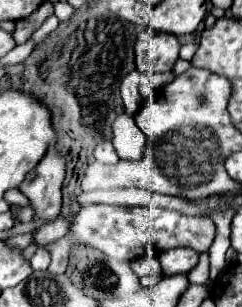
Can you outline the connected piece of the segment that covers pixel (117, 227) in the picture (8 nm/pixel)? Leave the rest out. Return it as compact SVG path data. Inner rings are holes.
M87 204L79 210L75 216L71 230L47 244L51 252L51 274L63 274L69 264L69 252L73 246L89 246L95 250L101 250L107 256L113 256L117 260L131 262L135 258L145 256L145 252L161 254L171 248L191 248L195 252L207 252L215 238L215 224L209 218L199 216L185 216L175 210L165 208L147 208L147 206L109 206L109 204Z

